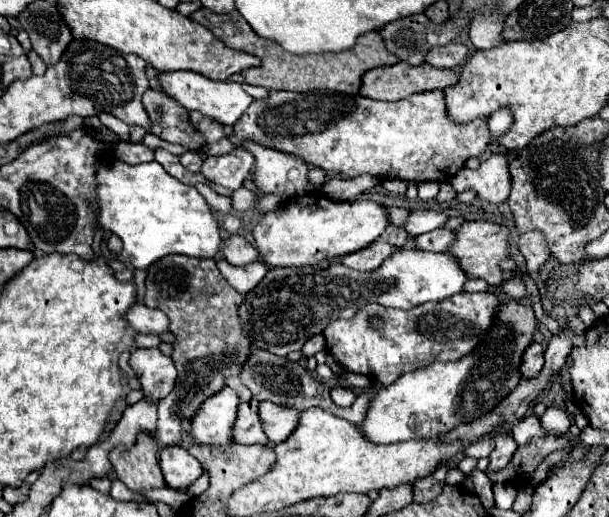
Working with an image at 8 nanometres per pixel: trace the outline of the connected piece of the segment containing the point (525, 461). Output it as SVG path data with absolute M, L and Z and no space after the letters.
M549 433L545 437L535 437L527 445L517 447L517 451L507 467L503 467L499 471L487 471L487 475L493 483L513 483L513 479L531 475L535 471L535 467L541 461L545 461L547 455L551 455L555 451L563 451L563 449L567 449L567 451L573 449L573 441L569 435Z

